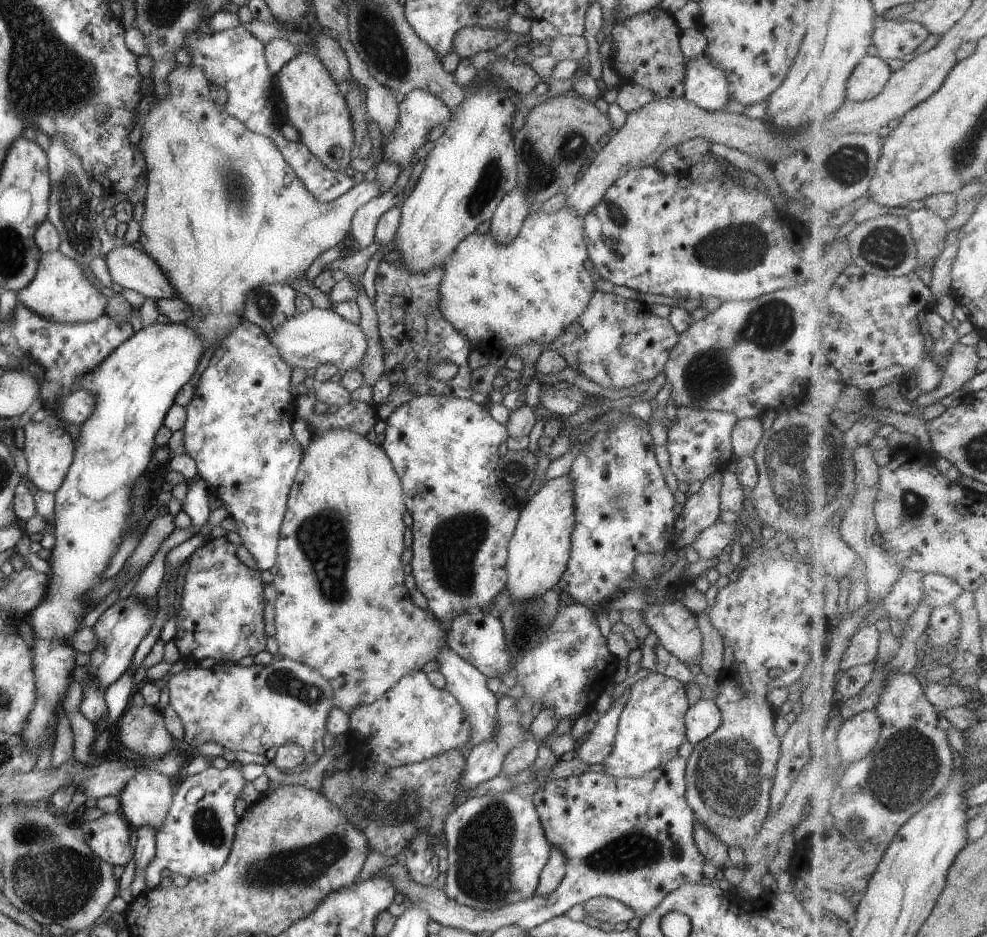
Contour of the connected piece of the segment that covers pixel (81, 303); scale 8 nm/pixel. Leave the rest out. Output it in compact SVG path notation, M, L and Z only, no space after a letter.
M57 250L42 253L33 278L17 291L16 300L36 315L56 323L92 321L105 313L108 297L89 283L82 270L73 259Z

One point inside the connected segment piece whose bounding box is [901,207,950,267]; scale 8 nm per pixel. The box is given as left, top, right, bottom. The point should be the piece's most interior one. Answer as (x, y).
(930, 231)

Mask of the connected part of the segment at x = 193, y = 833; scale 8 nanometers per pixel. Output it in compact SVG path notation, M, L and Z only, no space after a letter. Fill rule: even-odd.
M228 764L223 770L209 766L181 780L172 796L165 820L154 834L154 857L143 871L147 890L156 885L161 870L190 879L214 871L223 864L238 821L233 802L240 796L246 782L239 764Z

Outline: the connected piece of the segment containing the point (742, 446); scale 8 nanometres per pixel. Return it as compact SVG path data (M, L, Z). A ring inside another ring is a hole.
M758 417L737 419L730 432L734 460L744 456L751 457L763 431Z

